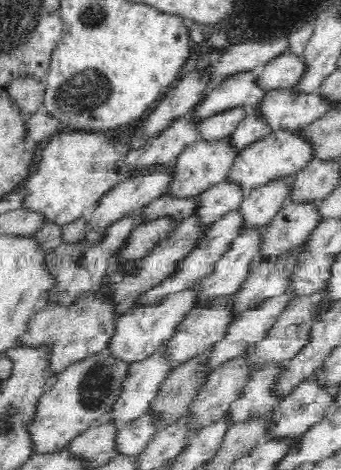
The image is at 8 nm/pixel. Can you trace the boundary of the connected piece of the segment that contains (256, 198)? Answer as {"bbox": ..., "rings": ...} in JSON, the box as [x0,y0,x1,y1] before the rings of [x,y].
{"bbox":[241,176,295,227],"rings":[[[279,176],[259,188],[250,190],[241,204],[242,217],[247,227],[269,226],[281,208],[291,200],[295,176]]]}

